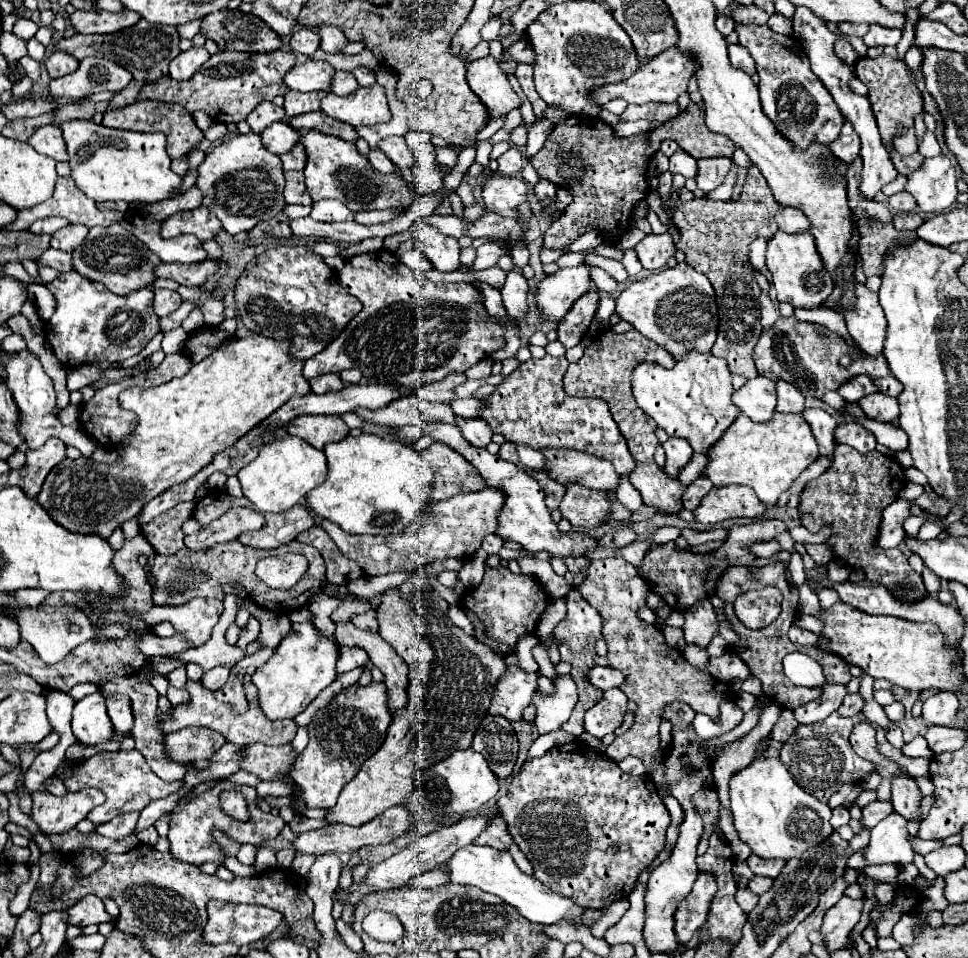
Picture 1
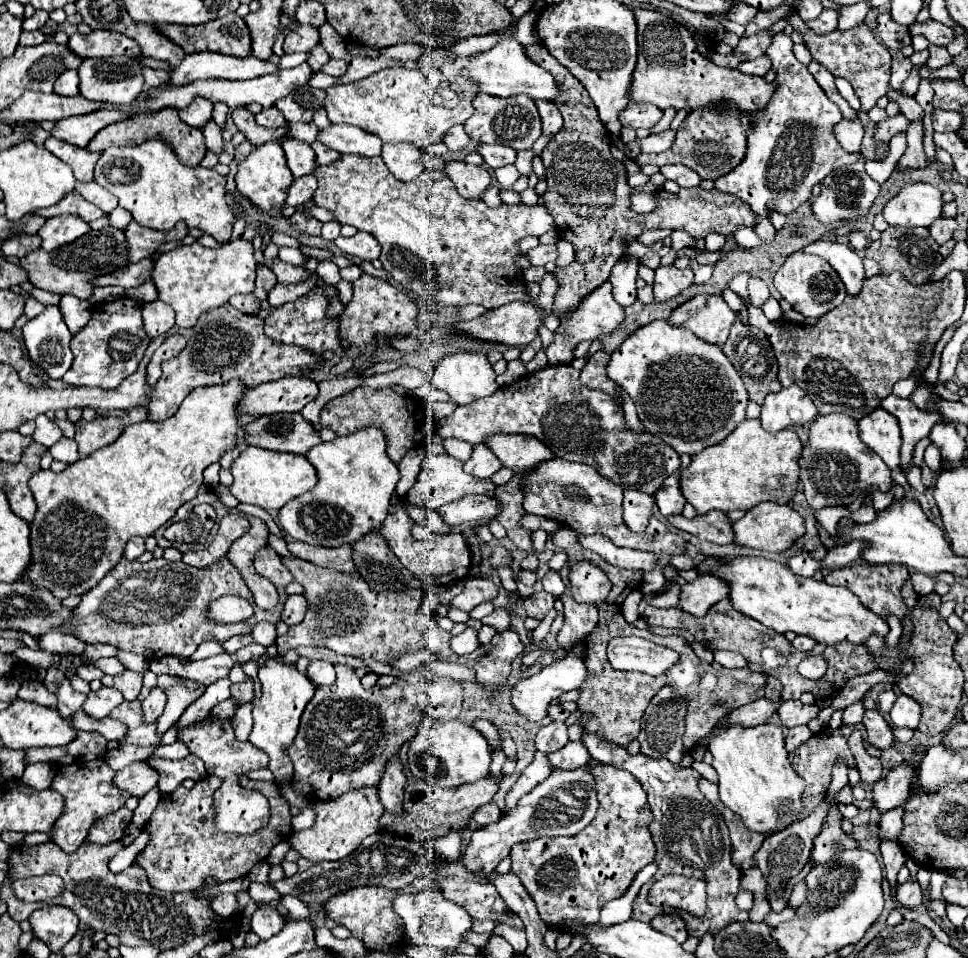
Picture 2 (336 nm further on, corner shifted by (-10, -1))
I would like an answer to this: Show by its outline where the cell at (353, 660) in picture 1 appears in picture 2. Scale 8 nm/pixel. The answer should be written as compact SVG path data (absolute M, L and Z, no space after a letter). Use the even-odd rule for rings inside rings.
M313 660L307 668L307 676L313 680L315 686L329 686L335 682L335 666L325 660Z

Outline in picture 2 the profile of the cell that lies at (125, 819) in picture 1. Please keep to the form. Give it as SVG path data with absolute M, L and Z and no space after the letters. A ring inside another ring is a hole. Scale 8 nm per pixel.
M119 808L117 812L97 820L97 824L91 826L89 830L89 840L97 842L97 844L107 844L111 840L119 840L127 828L127 824L131 822L133 812L129 808Z

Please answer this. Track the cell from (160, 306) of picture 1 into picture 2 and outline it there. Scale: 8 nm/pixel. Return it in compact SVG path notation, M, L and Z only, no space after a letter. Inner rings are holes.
M163 300L143 304L143 328L149 338L161 336L169 332L173 326L175 326L175 314L169 304L165 304Z

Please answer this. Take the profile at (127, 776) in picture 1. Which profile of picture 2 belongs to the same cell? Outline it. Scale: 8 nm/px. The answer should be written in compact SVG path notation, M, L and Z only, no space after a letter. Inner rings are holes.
M103 758L57 768L51 788L57 790L65 798L65 812L61 814L61 818L57 820L57 824L51 832L51 840L55 844L59 844L67 852L75 852L81 846L81 842L85 840L89 828L99 818L103 818L111 812L117 812L121 806L125 806L125 802L127 802L127 798L131 798L131 794L125 790L119 790L113 784L113 778L115 778L115 770L111 770L111 766Z

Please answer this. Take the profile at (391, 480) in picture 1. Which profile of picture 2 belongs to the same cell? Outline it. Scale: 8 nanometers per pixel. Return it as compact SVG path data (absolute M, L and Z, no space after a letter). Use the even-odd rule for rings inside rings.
M367 428L349 436L337 436L331 442L311 448L307 458L317 468L319 482L279 510L279 524L285 534L305 544L337 548L357 542L385 522L391 496L399 482L399 468L385 452L381 430Z

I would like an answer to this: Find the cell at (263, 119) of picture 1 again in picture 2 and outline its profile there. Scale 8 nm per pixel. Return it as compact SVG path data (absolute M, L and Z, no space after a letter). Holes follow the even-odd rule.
M275 106L263 108L259 114L255 114L255 120L259 126L265 126L265 128L279 128L287 124L285 116L281 116L281 112Z

